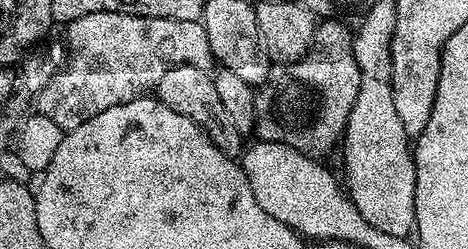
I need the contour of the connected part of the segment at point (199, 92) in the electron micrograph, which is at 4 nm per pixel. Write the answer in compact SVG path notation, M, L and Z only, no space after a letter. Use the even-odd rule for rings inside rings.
M193 65L170 67L170 71L166 71L166 75L162 75L162 79L156 84L154 93L162 104L170 107L170 111L178 111L178 115L186 115L186 119L190 119L190 123L198 126L210 139L210 143L218 147L218 151L236 159L242 153L242 144L240 145L242 135L235 129L212 79L213 74L209 70L199 69Z

